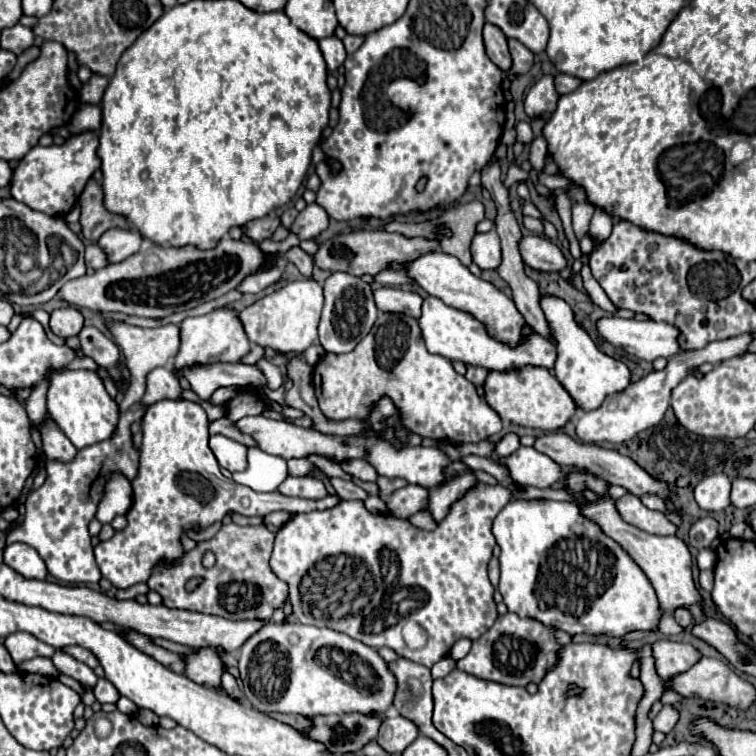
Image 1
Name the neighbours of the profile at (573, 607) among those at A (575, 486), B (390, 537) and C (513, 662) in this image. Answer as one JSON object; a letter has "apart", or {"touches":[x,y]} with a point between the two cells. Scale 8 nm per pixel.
{"A":{"touches":[625,551]},"B":{"touches":[494,519]},"C":{"touches":[533,617]}}

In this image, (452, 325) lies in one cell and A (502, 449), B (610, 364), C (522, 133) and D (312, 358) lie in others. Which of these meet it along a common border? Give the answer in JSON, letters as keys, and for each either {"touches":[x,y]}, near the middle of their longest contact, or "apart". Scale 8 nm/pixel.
{"A":"apart","B":{"touches":[556,355]},"C":"apart","D":"apart"}

